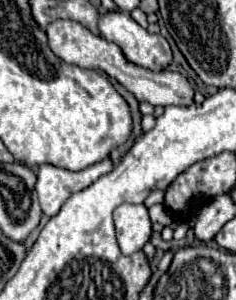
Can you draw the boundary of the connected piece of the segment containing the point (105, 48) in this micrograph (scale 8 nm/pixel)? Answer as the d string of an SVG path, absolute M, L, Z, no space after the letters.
M61 19L53 21L47 25L45 33L47 33L47 41L49 41L51 51L59 59L63 59L65 63L79 65L83 69L99 69L99 71L107 73L109 77L117 79L123 87L127 87L139 101L149 101L151 105L161 105L161 107L191 105L193 103L193 89L183 75L171 73L171 71L153 73L145 67L133 65L131 61L125 59L125 55L121 53L121 49L115 43L109 43L103 37L93 35L89 29L85 29L77 21L61 21Z

